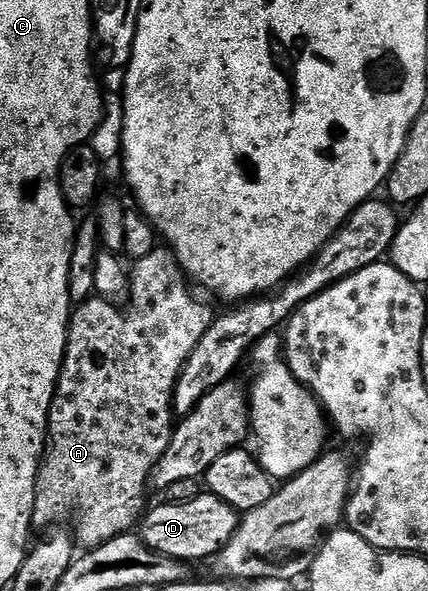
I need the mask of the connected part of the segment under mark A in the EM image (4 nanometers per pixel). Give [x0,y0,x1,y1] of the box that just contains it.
[31,246,217,550]

